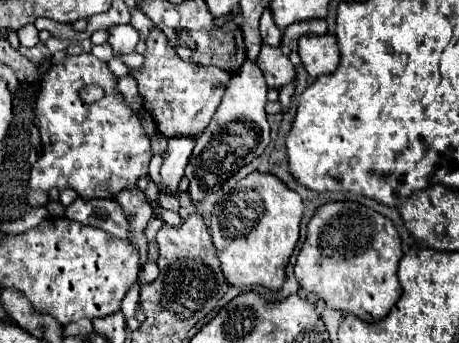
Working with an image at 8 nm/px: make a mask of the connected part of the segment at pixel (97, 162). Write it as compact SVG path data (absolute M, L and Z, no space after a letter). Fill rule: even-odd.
M94 54L68 56L44 76L36 100L42 156L30 172L32 190L50 192L58 188L62 192L70 188L80 198L116 198L122 190L136 188L138 178L148 174L148 162L152 158L150 137L144 133L140 116L130 110L116 86L118 76ZM88 84L104 88L104 98L86 104L80 98L80 90Z

